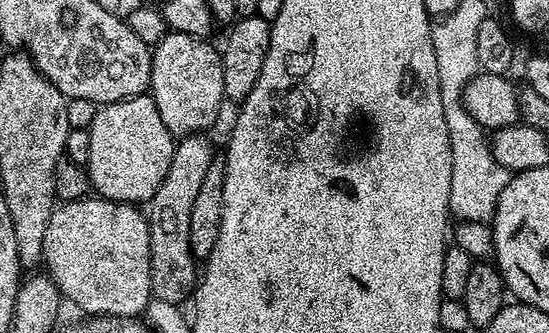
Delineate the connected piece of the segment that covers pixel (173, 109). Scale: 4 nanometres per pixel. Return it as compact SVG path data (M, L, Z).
M167 31L159 44L153 45L150 61L152 62L152 74L150 75L149 95L154 97L156 110L160 110L160 118L164 126L174 133L175 137L185 138L195 134L205 133L205 128L210 128L218 120L218 111L226 100L224 94L224 70L222 69L222 57L219 49L210 45L209 39L193 36L192 34L180 34Z

